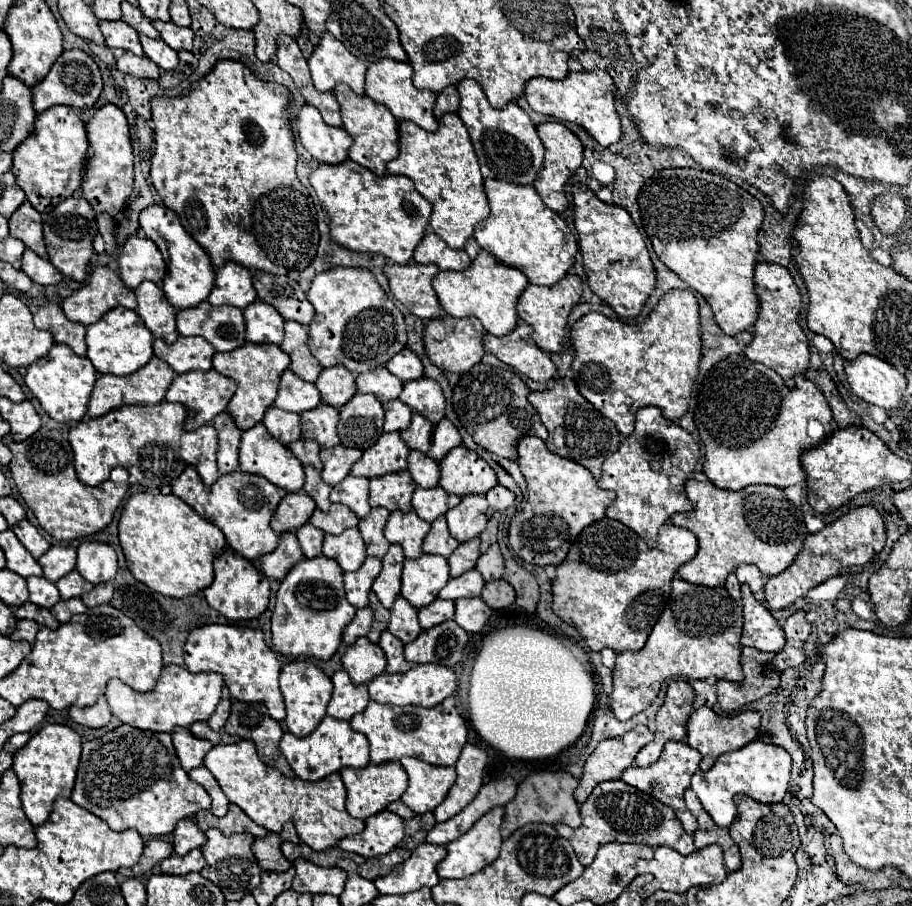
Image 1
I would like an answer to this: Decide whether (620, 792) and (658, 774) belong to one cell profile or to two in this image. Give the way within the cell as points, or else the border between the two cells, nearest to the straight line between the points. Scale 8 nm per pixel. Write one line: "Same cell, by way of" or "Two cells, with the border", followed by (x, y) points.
Two cells, with the border (621, 778), (625, 783), (636, 787), (639, 791), (644, 791), (647, 795), (651, 795), (651, 797), (671, 807), (682, 824)

